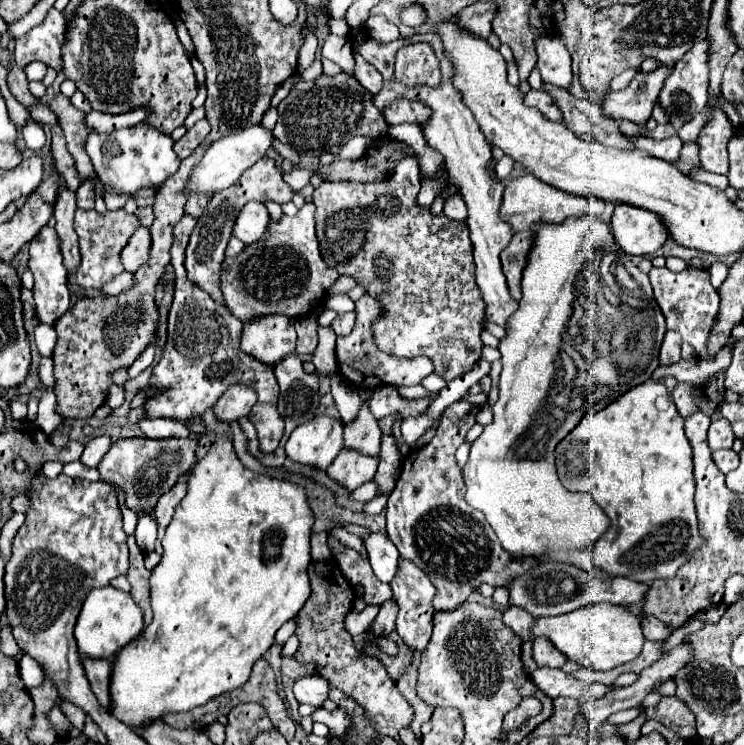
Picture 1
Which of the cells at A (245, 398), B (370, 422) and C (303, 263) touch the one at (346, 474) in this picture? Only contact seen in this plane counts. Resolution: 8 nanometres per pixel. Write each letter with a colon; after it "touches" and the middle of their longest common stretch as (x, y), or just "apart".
A: apart
B: touches (360, 454)
C: apart

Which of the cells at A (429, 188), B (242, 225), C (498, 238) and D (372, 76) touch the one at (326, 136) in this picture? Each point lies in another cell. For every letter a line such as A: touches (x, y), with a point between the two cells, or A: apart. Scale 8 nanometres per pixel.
A: apart
B: apart
C: touches (375, 105)
D: touches (361, 84)

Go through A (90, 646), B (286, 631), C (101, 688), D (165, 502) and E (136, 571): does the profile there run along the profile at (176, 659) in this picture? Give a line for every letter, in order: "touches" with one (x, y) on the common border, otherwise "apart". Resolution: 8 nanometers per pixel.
A: touches (127, 643)
B: touches (281, 626)
C: touches (108, 684)
D: touches (182, 499)
E: touches (150, 600)

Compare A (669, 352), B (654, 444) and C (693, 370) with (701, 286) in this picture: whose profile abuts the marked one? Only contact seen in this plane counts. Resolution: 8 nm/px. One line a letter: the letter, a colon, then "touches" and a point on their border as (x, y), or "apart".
A: touches (678, 332)
B: apart
C: touches (705, 359)

